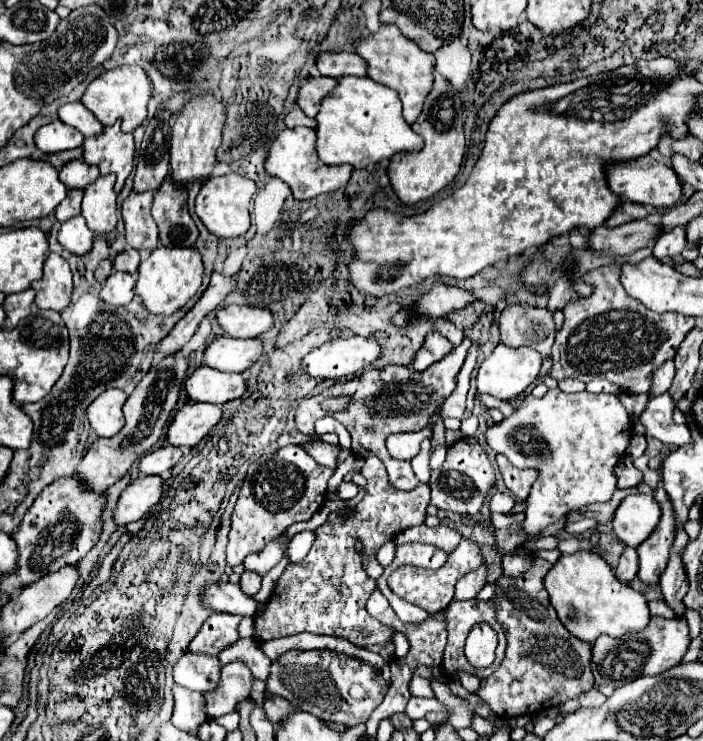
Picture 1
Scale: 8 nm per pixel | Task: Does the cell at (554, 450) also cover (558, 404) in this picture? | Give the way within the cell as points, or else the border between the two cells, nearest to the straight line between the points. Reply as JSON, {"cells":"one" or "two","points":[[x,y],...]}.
{"cells":"one","points":[[559,427]]}

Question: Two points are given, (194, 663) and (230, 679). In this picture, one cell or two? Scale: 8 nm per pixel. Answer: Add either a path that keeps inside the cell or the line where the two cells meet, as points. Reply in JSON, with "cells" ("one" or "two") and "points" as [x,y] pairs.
{"cells":"two","points":[[204,695],[207,694],[208,691],[216,690],[216,687],[220,686],[222,665]]}

